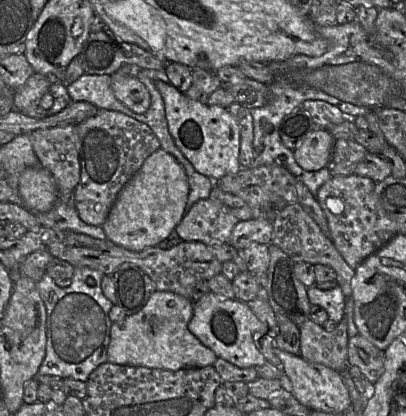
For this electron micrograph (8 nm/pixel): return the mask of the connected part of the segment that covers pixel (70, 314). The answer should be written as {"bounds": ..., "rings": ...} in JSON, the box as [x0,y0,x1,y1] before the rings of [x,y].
{"bounds":[37,267,114,382],"rings":[[[75,267],[71,284],[58,286],[45,273],[37,288],[46,309],[46,353],[39,374],[87,382],[89,375],[107,361],[112,321],[109,312],[114,305],[104,295],[101,282],[105,274],[88,267]]]}

